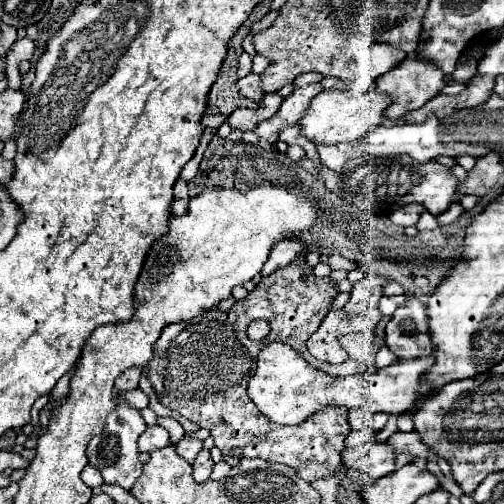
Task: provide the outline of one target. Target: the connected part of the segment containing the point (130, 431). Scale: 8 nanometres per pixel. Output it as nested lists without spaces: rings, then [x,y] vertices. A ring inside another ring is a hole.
[[[118,393],[114,395],[114,403],[116,403],[116,409],[114,409],[114,413],[110,413],[110,417],[106,417],[106,425],[104,425],[102,433],[98,433],[88,445],[88,461],[102,471],[104,483],[120,485],[126,491],[130,491],[142,473],[142,463],[138,461],[136,441],[146,431],[146,423],[142,419],[140,411],[132,409]]]

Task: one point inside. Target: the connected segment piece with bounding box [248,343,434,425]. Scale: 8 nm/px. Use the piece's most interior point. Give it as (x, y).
(287, 389)

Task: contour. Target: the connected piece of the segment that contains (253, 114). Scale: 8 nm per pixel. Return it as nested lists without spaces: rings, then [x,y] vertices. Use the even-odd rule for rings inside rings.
[[[270,105],[268,107],[258,107],[258,109],[236,109],[230,119],[228,119],[228,125],[232,129],[240,129],[240,131],[252,131],[260,121],[266,121],[274,115],[274,107]]]

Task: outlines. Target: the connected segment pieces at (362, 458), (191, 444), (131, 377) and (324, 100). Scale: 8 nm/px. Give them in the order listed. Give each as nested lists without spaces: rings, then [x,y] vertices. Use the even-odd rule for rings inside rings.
[[[364,443],[356,449],[344,449],[342,461],[352,469],[360,469],[362,473],[370,475],[370,481],[396,471],[394,447],[388,443]]]
[[[184,437],[178,445],[176,445],[176,451],[180,457],[186,457],[186,461],[194,461],[196,455],[202,451],[202,441],[194,439],[194,437]]]
[[[134,367],[134,369],[126,369],[122,371],[122,375],[118,377],[118,381],[114,383],[118,391],[130,391],[130,389],[136,389],[138,387],[138,381],[140,381],[140,375],[142,375],[142,367]]]
[[[322,91],[310,101],[298,125],[302,135],[316,145],[336,145],[344,141],[356,141],[364,137],[366,131],[376,129],[382,123],[386,105],[390,105],[390,99],[386,95],[378,95],[376,91],[370,91],[366,95],[352,95],[344,91]]]

